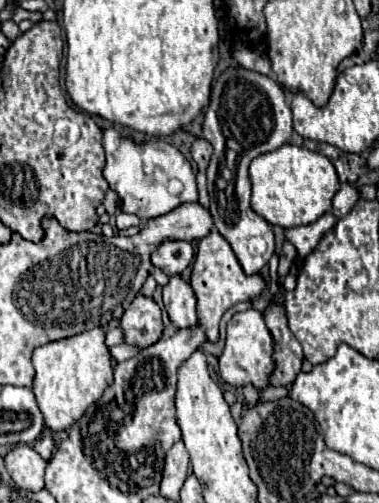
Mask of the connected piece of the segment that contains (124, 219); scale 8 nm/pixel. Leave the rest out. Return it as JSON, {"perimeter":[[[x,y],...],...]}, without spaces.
{"perimeter":[[[120,211],[116,215],[116,227],[118,229],[128,229],[132,225],[140,225],[140,219],[136,215],[130,215],[130,213],[124,213],[124,211]]]}

